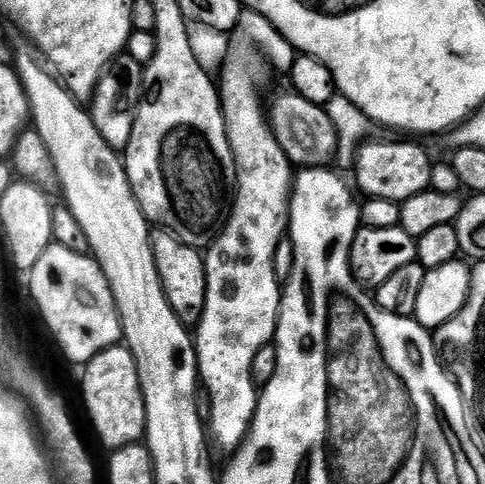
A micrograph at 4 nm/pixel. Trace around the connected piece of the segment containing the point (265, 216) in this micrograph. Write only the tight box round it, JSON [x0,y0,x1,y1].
[194,133,294,450]

